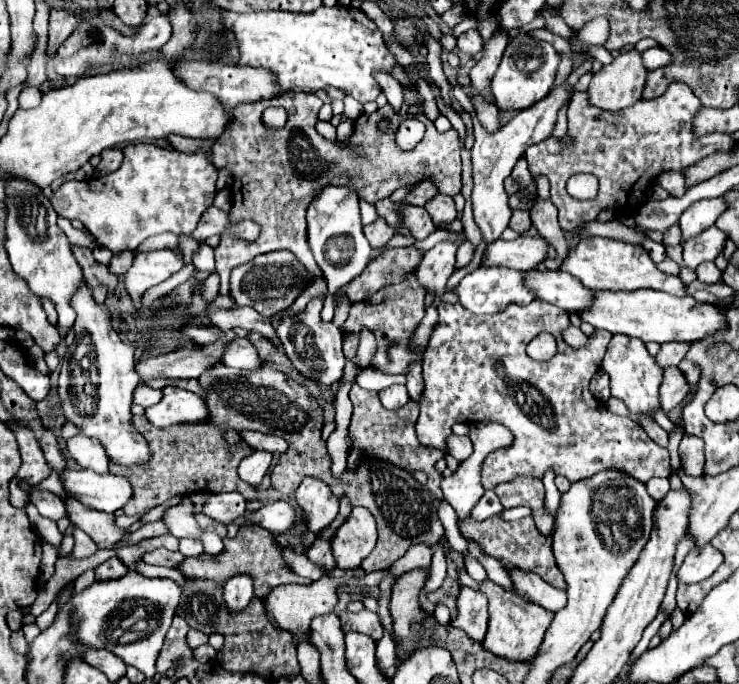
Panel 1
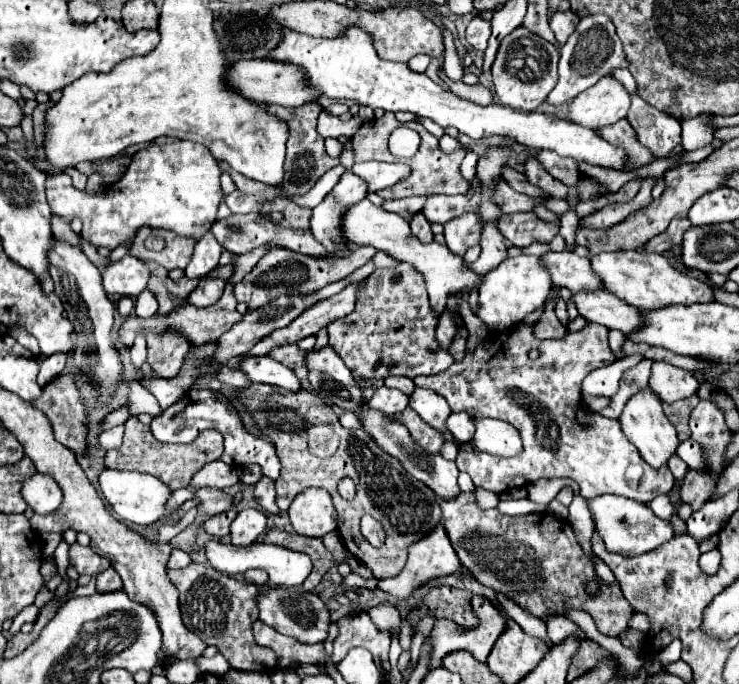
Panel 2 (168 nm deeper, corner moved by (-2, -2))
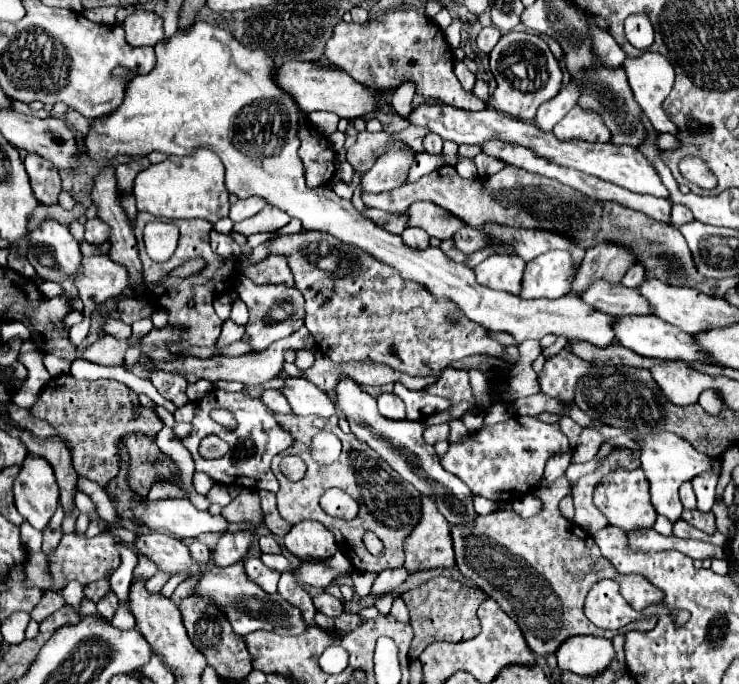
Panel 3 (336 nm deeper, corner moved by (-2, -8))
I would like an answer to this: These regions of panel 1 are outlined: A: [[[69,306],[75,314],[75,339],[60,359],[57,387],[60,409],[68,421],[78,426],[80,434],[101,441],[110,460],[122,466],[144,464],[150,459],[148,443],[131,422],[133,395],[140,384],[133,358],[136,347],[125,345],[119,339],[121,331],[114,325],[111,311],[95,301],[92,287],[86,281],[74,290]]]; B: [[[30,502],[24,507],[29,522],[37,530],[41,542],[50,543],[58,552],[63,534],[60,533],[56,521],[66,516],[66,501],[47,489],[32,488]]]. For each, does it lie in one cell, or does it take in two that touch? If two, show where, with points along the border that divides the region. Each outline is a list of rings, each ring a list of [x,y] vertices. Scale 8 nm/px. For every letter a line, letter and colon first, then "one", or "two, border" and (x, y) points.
A: one
B: two, border (30, 501), (43, 516), (55, 521)

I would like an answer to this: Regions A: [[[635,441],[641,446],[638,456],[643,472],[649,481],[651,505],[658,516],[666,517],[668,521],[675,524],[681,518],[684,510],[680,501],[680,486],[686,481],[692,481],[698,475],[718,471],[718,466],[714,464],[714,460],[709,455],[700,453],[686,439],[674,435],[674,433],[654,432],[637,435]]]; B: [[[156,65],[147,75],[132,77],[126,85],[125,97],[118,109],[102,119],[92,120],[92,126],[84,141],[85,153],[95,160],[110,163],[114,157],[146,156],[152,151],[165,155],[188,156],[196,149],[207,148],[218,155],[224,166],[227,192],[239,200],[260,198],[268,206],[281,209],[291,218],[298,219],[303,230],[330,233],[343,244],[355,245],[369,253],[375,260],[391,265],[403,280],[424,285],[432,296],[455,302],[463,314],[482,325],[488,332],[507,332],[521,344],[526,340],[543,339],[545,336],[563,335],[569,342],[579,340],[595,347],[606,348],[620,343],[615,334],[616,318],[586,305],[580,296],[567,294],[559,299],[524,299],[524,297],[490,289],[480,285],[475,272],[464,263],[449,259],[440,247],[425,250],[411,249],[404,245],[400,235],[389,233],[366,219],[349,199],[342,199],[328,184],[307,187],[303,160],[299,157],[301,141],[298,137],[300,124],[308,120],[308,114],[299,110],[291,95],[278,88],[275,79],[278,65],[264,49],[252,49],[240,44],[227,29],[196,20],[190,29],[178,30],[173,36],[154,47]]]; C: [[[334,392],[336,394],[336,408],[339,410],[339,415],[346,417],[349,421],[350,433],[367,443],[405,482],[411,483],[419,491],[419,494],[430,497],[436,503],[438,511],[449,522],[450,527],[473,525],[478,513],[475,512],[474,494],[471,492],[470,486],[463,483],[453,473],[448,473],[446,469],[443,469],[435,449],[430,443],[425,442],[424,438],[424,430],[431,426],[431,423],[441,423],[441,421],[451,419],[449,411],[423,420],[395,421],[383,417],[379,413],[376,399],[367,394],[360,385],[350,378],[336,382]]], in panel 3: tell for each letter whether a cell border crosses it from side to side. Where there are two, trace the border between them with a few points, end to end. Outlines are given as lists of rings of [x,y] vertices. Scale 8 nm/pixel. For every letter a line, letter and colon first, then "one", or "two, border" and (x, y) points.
A: one
B: one
C: one

